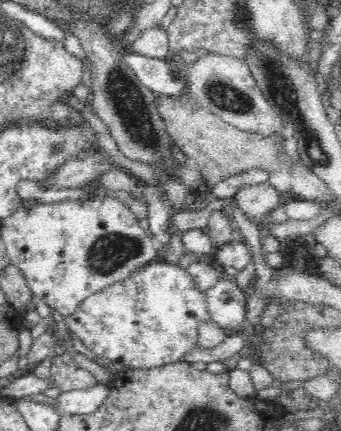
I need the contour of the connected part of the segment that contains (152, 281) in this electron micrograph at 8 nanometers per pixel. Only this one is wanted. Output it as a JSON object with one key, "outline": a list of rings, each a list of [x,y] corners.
{"outline":[[[151,260],[145,268],[139,268],[121,284],[113,284],[88,296],[75,312],[65,317],[67,330],[75,339],[79,339],[85,348],[109,362],[131,369],[153,368],[179,361],[185,352],[197,345],[199,321],[211,321],[205,308],[204,292],[196,289],[187,269],[159,260]]]}

